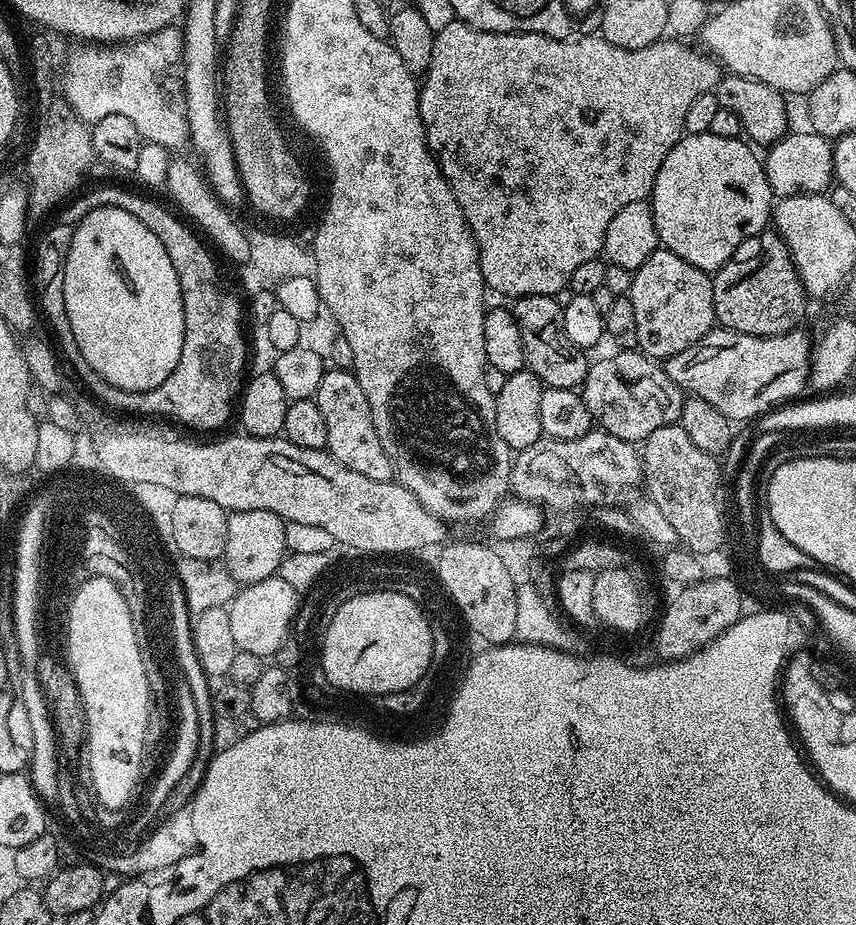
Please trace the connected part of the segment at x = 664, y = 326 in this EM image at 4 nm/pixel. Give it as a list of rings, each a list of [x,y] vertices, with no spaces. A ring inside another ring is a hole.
[[[663,246],[633,271],[627,297],[634,306],[639,351],[656,362],[668,360],[686,350],[686,346],[694,346],[694,342],[717,327],[712,276]]]

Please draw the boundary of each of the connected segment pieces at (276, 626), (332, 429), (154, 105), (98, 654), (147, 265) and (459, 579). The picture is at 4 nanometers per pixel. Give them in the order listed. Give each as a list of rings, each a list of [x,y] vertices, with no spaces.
[[[280,575],[270,578],[262,578],[262,582],[243,585],[237,591],[232,603],[227,605],[230,614],[230,630],[234,633],[234,642],[241,652],[258,654],[261,658],[272,658],[276,651],[283,646],[285,640],[290,636],[297,619],[297,609],[301,606],[301,593],[294,590],[294,586],[288,585]]]
[[[329,367],[322,382],[318,382],[314,399],[326,422],[328,455],[365,478],[374,478],[374,482],[392,480],[392,463],[386,450],[382,450],[382,442],[378,442],[378,430],[374,430],[370,402],[366,402],[366,394],[362,394],[362,382],[358,382],[355,372]]]
[[[179,27],[163,28],[131,42],[116,42],[101,50],[85,48],[72,55],[68,64],[67,90],[72,103],[88,119],[122,114],[130,118],[141,140],[160,144],[167,150],[175,144],[191,145],[191,130],[182,122],[181,113],[171,112],[160,93],[160,79],[167,68],[181,63],[184,54],[184,35]]]
[[[92,580],[92,584],[87,581],[77,587],[71,593],[72,601],[68,604],[68,632],[66,635],[66,645],[68,644],[68,656],[66,663],[72,669],[72,677],[76,679],[76,688],[80,692],[80,702],[84,706],[84,722],[86,725],[86,760],[88,756],[88,776],[92,779],[92,788],[95,799],[102,799],[109,805],[124,804],[127,799],[128,788],[132,788],[132,782],[136,776],[136,765],[140,764],[140,737],[144,732],[144,672],[140,672],[140,656],[136,656],[136,640],[132,640],[132,624],[128,624],[128,612],[124,608],[124,600],[116,596],[116,588],[112,584],[107,584],[105,580]]]
[[[102,204],[98,210],[90,210],[86,218],[74,225],[68,241],[68,256],[64,260],[64,297],[66,298],[66,318],[70,318],[70,330],[74,330],[74,342],[86,358],[91,368],[110,386],[118,386],[118,390],[141,392],[154,390],[154,386],[162,386],[170,374],[174,374],[174,366],[178,366],[178,358],[182,358],[182,338],[184,337],[184,307],[182,306],[182,290],[178,286],[178,274],[174,274],[174,262],[170,262],[170,254],[166,254],[166,246],[158,242],[158,238],[143,222],[138,222],[130,210],[115,208],[112,204]]]
[[[456,540],[445,543],[438,552],[443,560],[439,560],[434,566],[436,576],[440,579],[443,595],[453,595],[459,600],[460,607],[464,610],[464,615],[471,620],[472,627],[476,628],[482,638],[486,638],[492,646],[509,643],[515,637],[514,621],[516,613],[516,584],[511,578],[509,570],[506,568],[502,558],[495,547],[487,548],[484,544],[474,544],[470,540]]]

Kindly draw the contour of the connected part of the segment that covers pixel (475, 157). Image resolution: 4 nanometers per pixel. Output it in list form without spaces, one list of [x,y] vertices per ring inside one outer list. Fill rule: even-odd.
[[[455,18],[434,35],[434,54],[430,54],[430,66],[423,73],[419,85],[424,133],[428,148],[440,165],[440,173],[446,178],[458,206],[462,206],[472,237],[476,240],[485,285],[500,296],[554,296],[556,291],[568,286],[570,274],[574,274],[576,267],[582,266],[582,262],[597,259],[604,251],[606,226],[610,226],[614,214],[630,202],[651,197],[658,170],[662,162],[666,162],[666,154],[670,154],[681,136],[685,135],[686,114],[694,98],[713,91],[722,75],[721,65],[707,51],[691,48],[688,45],[691,43],[676,38],[659,40],[650,46],[642,46],[642,50],[622,50],[622,46],[606,42],[599,34],[578,36],[559,40],[543,36],[541,32],[483,33]]]

